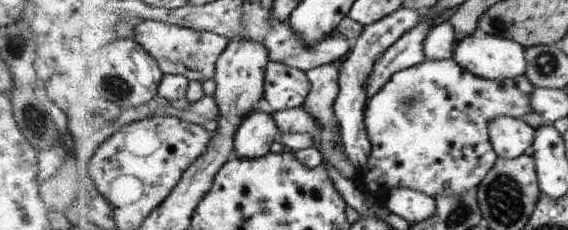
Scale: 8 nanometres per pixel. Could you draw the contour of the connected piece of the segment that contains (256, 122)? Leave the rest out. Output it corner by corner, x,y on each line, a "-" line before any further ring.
268,107
251,112
235,136
235,157
240,159
265,157
272,152
280,137
279,124

